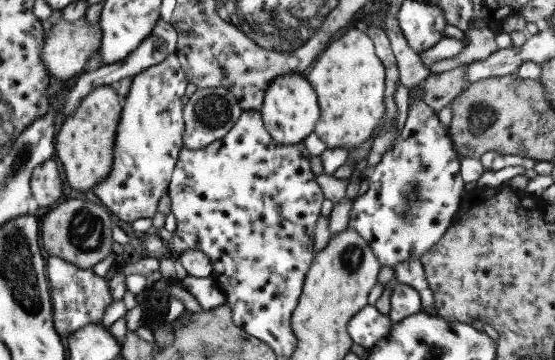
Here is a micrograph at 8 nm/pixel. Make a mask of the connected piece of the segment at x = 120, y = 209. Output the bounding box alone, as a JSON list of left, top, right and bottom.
[92,53,189,223]

